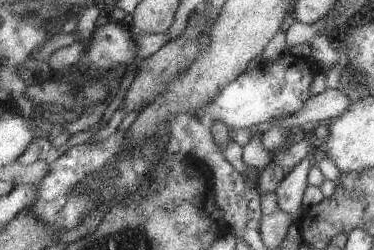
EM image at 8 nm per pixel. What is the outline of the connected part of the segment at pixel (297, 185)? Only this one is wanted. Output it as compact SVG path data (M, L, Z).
M304 159L293 169L287 169L284 179L274 190L279 198L280 211L286 214L294 213L294 218L301 217L302 198L309 185L310 171L315 166L312 166L310 160Z

